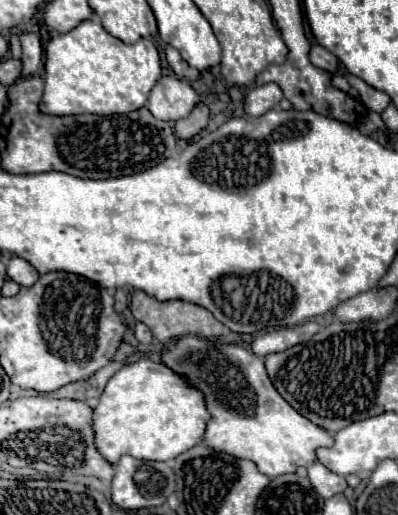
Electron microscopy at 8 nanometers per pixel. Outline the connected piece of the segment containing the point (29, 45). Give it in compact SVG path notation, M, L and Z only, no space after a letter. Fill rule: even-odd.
M31 32L21 34L21 48L23 48L23 56L21 56L23 70L21 70L21 76L31 76L31 74L35 74L39 70L39 64L41 64L43 48L41 48L39 36L31 34Z

